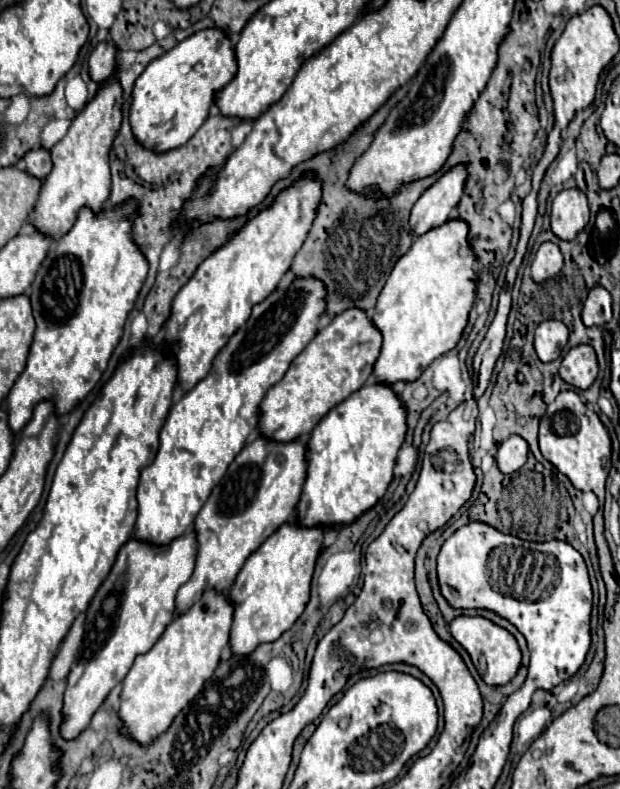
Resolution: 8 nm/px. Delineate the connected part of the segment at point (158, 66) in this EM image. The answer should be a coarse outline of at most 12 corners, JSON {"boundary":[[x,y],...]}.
{"boundary":[[205,28],[137,78],[131,128],[155,152],[185,144],[237,74]]}

